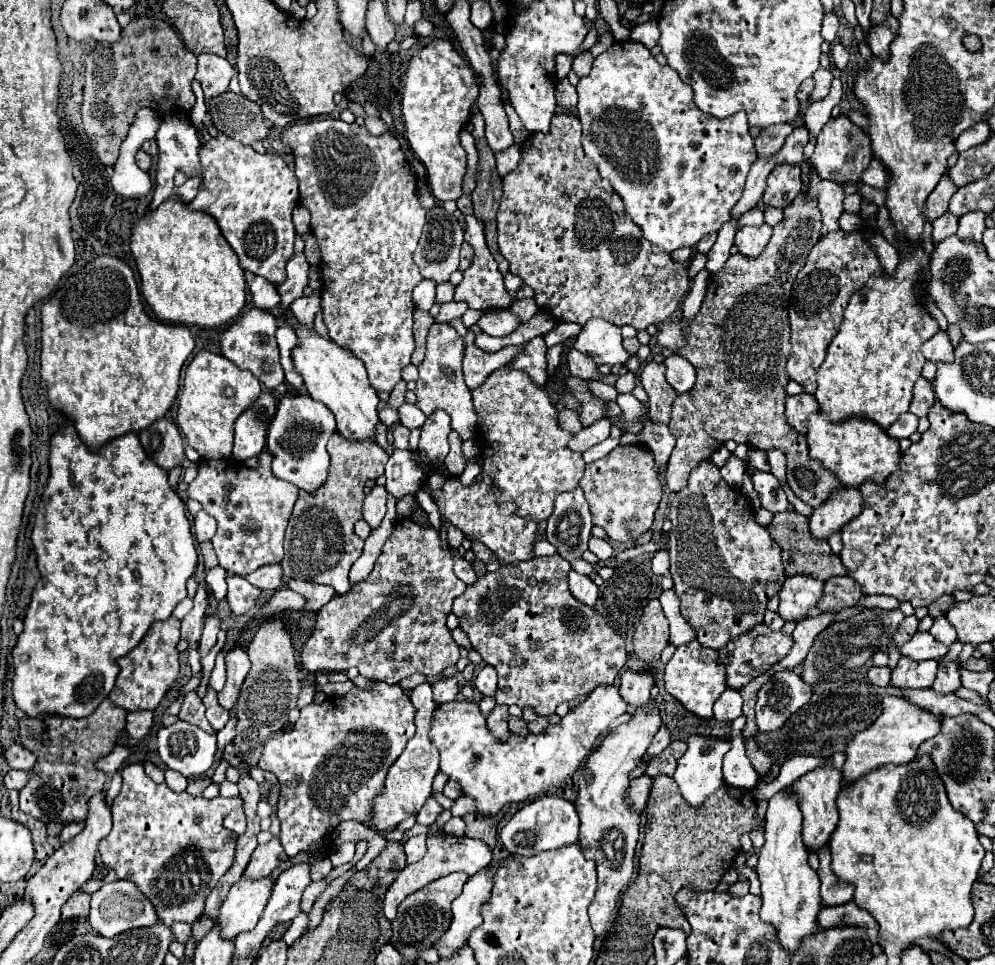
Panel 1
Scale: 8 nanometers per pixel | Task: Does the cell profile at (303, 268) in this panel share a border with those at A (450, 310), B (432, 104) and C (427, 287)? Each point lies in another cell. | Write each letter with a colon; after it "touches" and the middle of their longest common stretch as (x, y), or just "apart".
A: apart
B: apart
C: apart

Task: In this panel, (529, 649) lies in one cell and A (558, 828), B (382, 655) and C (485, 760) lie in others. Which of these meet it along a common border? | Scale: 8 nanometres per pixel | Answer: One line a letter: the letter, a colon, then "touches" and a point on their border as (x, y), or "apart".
A: apart
B: touches (456, 597)
C: touches (601, 686)

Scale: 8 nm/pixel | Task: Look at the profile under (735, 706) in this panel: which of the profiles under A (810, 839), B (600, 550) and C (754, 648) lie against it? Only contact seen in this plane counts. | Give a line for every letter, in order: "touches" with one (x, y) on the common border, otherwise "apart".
A: apart
B: apart
C: touches (734, 688)

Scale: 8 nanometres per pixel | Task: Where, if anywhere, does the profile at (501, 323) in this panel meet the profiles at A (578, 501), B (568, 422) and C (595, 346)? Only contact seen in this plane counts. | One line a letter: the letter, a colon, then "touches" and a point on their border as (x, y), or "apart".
A: apart
B: apart
C: apart

